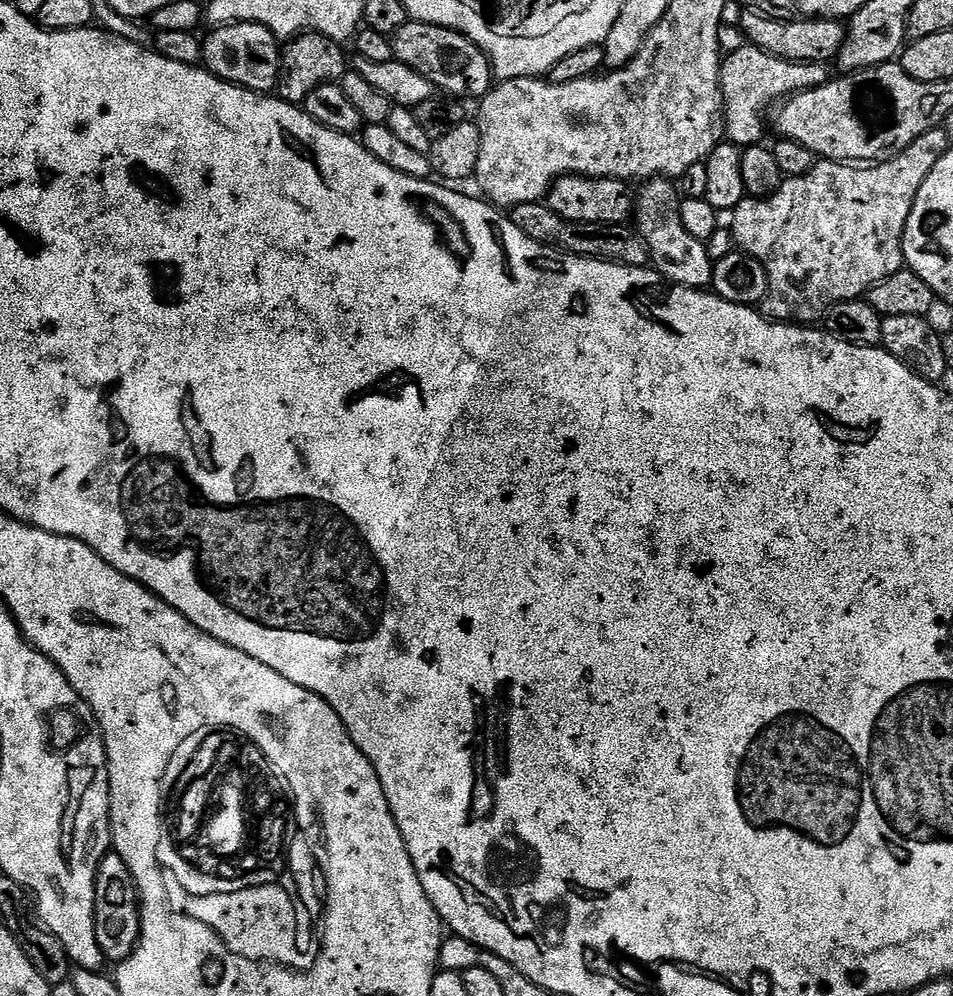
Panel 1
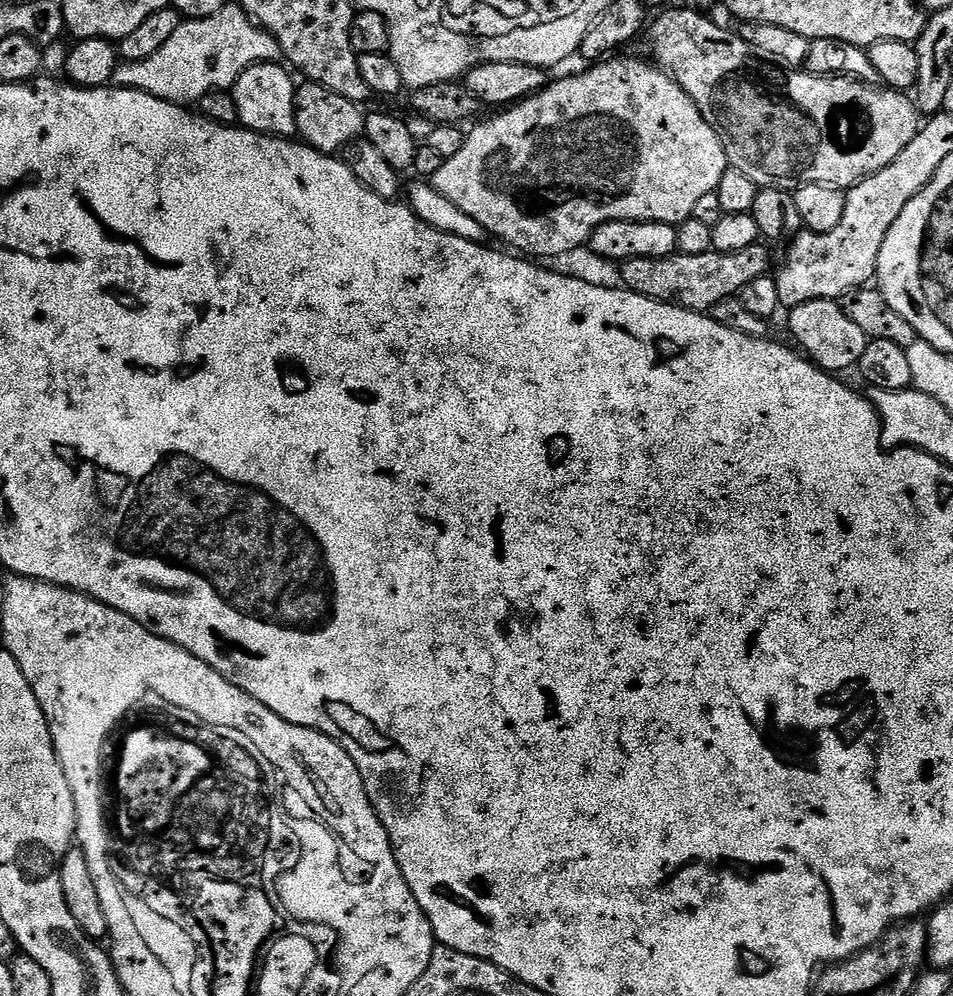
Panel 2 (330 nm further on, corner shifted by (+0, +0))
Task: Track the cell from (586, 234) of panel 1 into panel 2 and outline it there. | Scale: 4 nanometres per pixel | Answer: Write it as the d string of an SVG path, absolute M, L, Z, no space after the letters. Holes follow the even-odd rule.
M761 242L754 246L746 246L746 250L738 250L738 254L722 254L721 252L710 251L706 254L686 254L677 251L666 258L634 258L623 261L624 280L623 287L629 292L637 292L651 300L660 300L664 304L676 304L679 308L685 308L691 312L711 313L718 302L722 302L731 296L739 297L741 290L754 278L762 278L773 271L772 252L767 243Z

